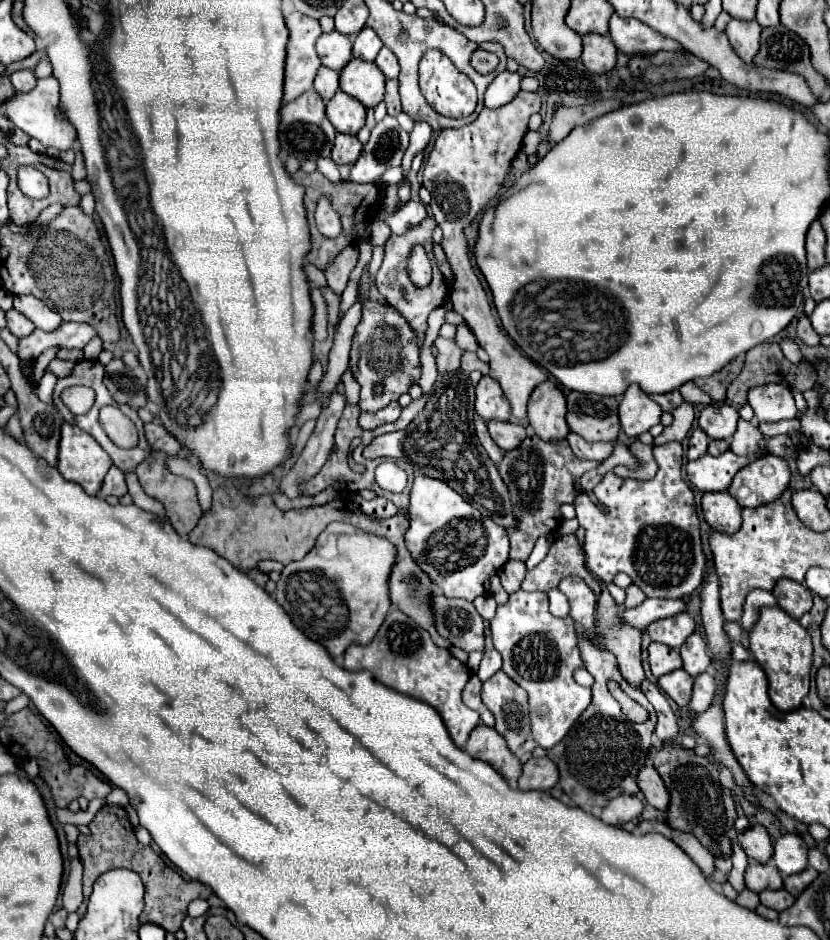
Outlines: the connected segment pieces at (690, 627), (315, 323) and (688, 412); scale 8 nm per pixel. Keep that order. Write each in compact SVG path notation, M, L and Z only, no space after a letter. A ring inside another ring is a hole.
M680 612L678 616L656 620L648 626L648 634L654 642L666 644L676 650L686 642L686 638L692 632L694 632L694 620L690 618L688 612Z
M318 288L310 290L310 298L314 304L314 314L312 314L312 338L314 340L324 340L326 338L326 302L320 294Z
M684 402L680 408L676 408L672 412L674 416L674 422L664 428L664 432L660 436L654 438L654 444L666 444L666 442L672 442L672 440L684 440L684 436L690 432L692 428L692 422L694 422L694 408L692 404Z

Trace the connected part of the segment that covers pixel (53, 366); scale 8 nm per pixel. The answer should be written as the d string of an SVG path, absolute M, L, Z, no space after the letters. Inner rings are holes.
M52 360L52 362L50 362L50 366L48 366L48 370L56 374L56 378L70 376L72 368L74 368L74 362L68 362L68 360Z

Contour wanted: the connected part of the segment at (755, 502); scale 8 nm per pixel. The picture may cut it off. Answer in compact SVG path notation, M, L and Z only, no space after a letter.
M768 454L754 460L750 468L742 468L734 476L728 492L738 500L740 506L754 508L778 500L778 496L786 492L788 482L788 462L784 458Z

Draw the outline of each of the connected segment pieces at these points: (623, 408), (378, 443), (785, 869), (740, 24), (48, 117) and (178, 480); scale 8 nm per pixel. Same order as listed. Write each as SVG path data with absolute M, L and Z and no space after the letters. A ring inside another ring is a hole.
M632 384L624 392L624 398L618 406L618 414L622 430L628 436L636 438L660 422L662 408L654 400L650 400L650 396L644 394L638 384Z
M452 372L446 376L440 376L436 380L434 386L434 394L428 400L426 408L410 422L410 426L402 432L388 432L382 436L376 436L372 440L372 444L368 444L364 448L364 458L388 458L390 460L406 460L412 468L414 474L424 474L430 478L438 478L438 480L446 480L446 484L450 484L450 488L454 488L460 496L464 496L470 504L474 504L474 508L478 508L484 516L490 516L490 520L494 520L500 526L512 526L516 522L512 510L512 502L508 496L508 488L502 482L496 464L490 460L490 456L486 456L482 444L476 438L476 430L474 430L474 384L468 380L468 374L464 372Z
M786 834L776 840L772 862L783 878L802 872L808 866L808 846L796 834Z
M730 20L728 26L726 26L726 36L730 40L730 46L734 48L734 52L746 60L746 62L752 62L758 48L760 48L760 32L762 28L754 22L754 20Z
M50 76L50 78L38 80L38 84L32 92L16 94L14 98L6 100L4 112L20 130L24 130L28 136L40 140L46 148L68 150L68 148L72 148L72 144L76 140L76 132L74 132L70 120L66 120L66 116L62 116L58 104L60 104L60 84L54 76Z
M152 452L138 468L136 468L136 476L138 476L138 482L140 486L144 488L144 492L156 500L160 500L166 508L166 514L168 514L168 520L170 524L174 526L174 530L182 536L182 538L188 538L188 532L196 526L198 518L200 518L200 506L198 506L198 498L196 498L196 486L192 480L184 478L184 476L176 476L168 470L166 466L166 458L168 454L164 452Z

